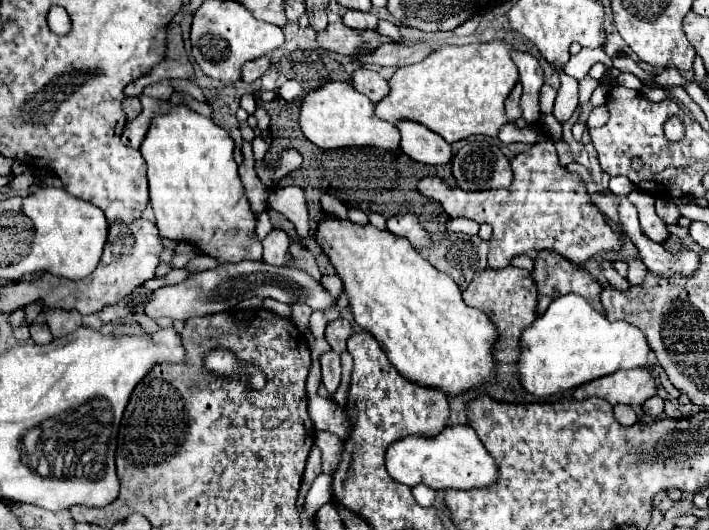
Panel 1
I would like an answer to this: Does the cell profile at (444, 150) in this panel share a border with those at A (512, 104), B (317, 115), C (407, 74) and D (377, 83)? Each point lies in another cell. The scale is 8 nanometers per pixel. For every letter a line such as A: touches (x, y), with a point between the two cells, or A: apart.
A: apart
B: touches (398, 134)
C: touches (427, 128)
D: apart

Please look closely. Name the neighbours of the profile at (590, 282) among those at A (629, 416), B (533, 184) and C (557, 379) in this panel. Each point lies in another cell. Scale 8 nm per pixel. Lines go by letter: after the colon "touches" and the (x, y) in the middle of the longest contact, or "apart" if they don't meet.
A: apart
B: touches (558, 254)
C: touches (576, 294)

